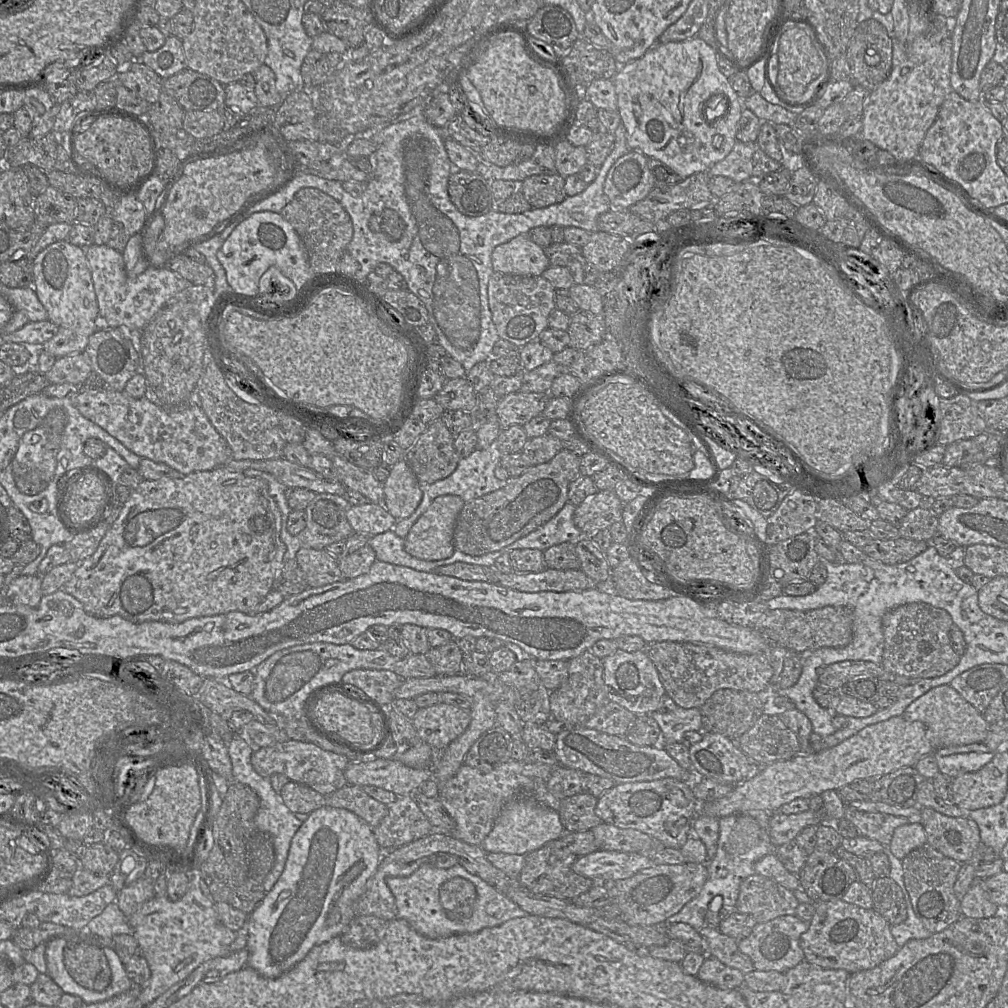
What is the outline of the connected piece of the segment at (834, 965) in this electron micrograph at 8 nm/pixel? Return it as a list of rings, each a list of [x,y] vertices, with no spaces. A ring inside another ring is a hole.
[[[840,900],[815,904],[815,913],[806,932],[800,937],[805,960],[824,969],[843,969],[850,974],[869,970],[894,956],[899,947],[892,936],[891,925],[873,908],[864,909]]]

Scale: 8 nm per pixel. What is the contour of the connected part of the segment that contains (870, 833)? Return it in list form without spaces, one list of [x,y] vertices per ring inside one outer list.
[[[853,801],[846,803],[845,819],[858,830],[859,835],[876,840],[889,848],[896,828],[921,823],[922,808],[898,808],[883,802]]]

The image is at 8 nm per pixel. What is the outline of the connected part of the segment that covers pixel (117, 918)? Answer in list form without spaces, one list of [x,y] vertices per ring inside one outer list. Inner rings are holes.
[[[116,901],[107,905],[101,914],[94,917],[87,924],[85,930],[90,935],[102,938],[111,938],[120,934],[132,934],[132,928]]]

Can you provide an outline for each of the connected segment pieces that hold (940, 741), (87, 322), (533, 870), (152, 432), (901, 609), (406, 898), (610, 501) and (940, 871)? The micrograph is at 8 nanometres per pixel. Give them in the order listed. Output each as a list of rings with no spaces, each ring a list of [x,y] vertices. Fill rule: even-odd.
[[[949,684],[930,689],[913,701],[902,716],[908,721],[919,721],[925,725],[927,738],[935,750],[983,743],[989,731],[989,724],[982,714]]]
[[[67,240],[48,245],[33,260],[33,287],[37,297],[48,314],[48,320],[58,326],[58,332],[41,346],[42,350],[56,358],[83,352],[87,342],[96,330],[104,326],[99,318],[99,309],[94,291],[91,270],[85,255],[85,249],[69,243]]]
[[[560,839],[550,841],[525,856],[526,864],[519,875],[519,881],[535,893],[565,900],[575,900],[594,886],[614,885],[616,882],[614,880],[592,879],[578,874],[574,870],[574,864],[581,856],[571,853],[570,850],[566,851],[566,847],[562,849]]]
[[[105,387],[101,390],[93,390],[93,391],[82,391],[80,390],[79,394],[77,394],[71,399],[73,405],[75,408],[80,412],[82,416],[90,420],[91,422],[95,423],[96,425],[100,426],[102,429],[104,429],[107,433],[109,433],[111,436],[116,438],[119,442],[121,442],[127,449],[135,453],[141,458],[147,458],[154,462],[164,463],[171,468],[177,470],[178,472],[181,472],[183,475],[188,475],[193,472],[199,472],[199,471],[210,471],[218,467],[225,467],[232,471],[238,471],[238,472],[244,472],[246,470],[249,470],[249,467],[251,467],[251,461],[262,461],[262,460],[236,460],[233,458],[233,452],[226,442],[226,440],[218,433],[218,431],[214,428],[210,420],[208,419],[207,415],[204,413],[200,405],[196,402],[196,400],[189,401],[188,403],[181,405],[178,408],[162,408],[159,405],[152,402],[148,397],[142,397],[142,398],[133,398],[129,396],[125,391],[116,391],[111,388]]]
[[[924,602],[905,604],[889,610],[882,618],[882,666],[889,676],[929,679],[946,674],[959,663],[961,657],[951,643],[950,630],[953,624],[948,612]]]
[[[426,862],[408,877],[388,878],[387,884],[395,898],[396,918],[406,920],[417,932],[429,938],[475,933],[509,919],[529,915],[513,900],[460,863],[445,869]]]
[[[614,490],[597,491],[576,506],[573,520],[584,536],[593,536],[623,520],[624,505]]]
[[[925,844],[902,860],[903,878],[915,914],[931,934],[939,933],[962,917],[959,899],[954,892],[961,864]]]

